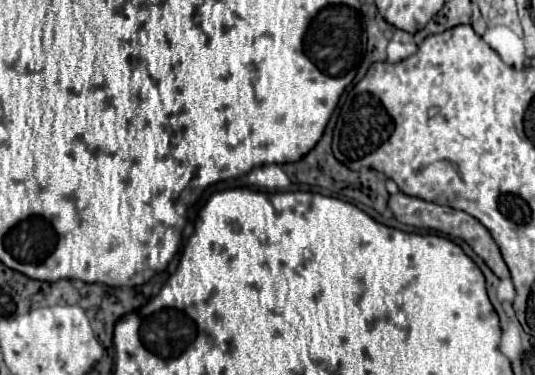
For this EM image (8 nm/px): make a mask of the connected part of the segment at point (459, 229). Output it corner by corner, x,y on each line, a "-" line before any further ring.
403,192
395,194
389,198
389,210
393,212
393,216
401,222
401,224
407,224
407,226
415,226
415,228
427,228
427,230
437,230
437,232
443,232
443,234
449,234
449,236
455,236
455,238
461,238
465,240
473,252
485,260
485,264
493,270
493,274
497,278
509,278
509,268
507,264
503,262
501,254
499,254
499,248
495,244
495,240
491,238
489,230
477,222
473,216
465,214
465,212
459,212
459,210
453,210
449,206
439,206
439,204
433,204
433,202
425,202
421,198
413,198
413,196
407,196

